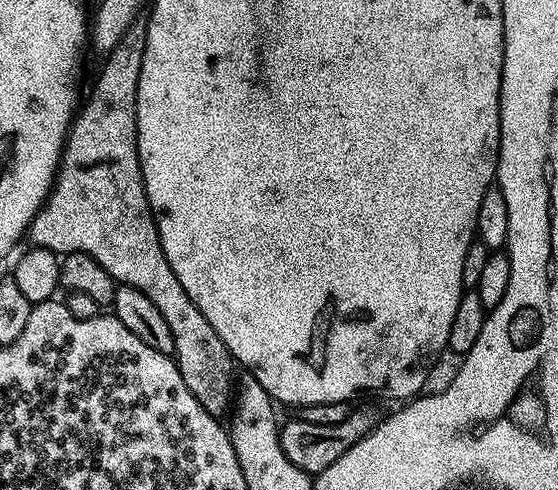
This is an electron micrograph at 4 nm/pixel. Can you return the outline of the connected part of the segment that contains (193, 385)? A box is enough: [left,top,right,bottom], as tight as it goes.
[29,19,237,418]

